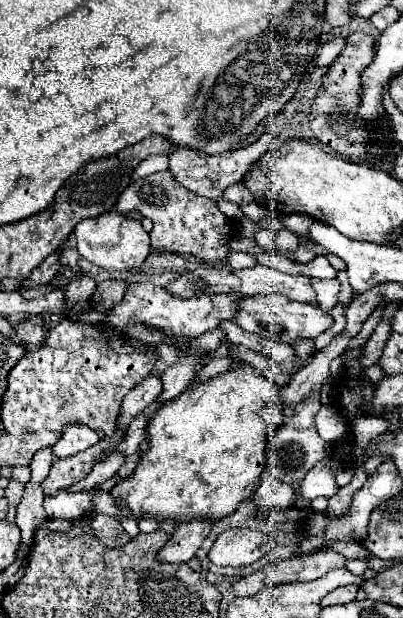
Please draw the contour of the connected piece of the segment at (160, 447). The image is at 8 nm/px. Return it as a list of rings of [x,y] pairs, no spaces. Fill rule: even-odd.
[[[239,365],[207,381],[191,383],[181,395],[155,411],[149,421],[153,447],[141,457],[133,475],[117,483],[111,493],[115,499],[127,503],[135,517],[173,517],[177,523],[193,517],[223,519],[259,487],[259,477],[265,467],[267,435],[271,435],[271,431],[283,423],[285,415],[279,387],[263,375],[257,375],[251,365]]]

